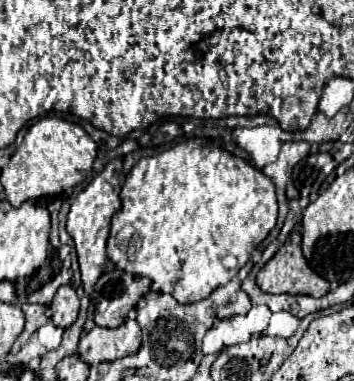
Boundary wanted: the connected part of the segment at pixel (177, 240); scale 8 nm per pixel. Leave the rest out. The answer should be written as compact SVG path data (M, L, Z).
M204 139L182 141L164 153L142 157L122 185L122 209L112 217L108 259L122 271L148 277L152 291L168 293L178 303L194 303L208 297L244 267L252 251L276 225L278 205L274 183L260 169L254 169L248 161Z

